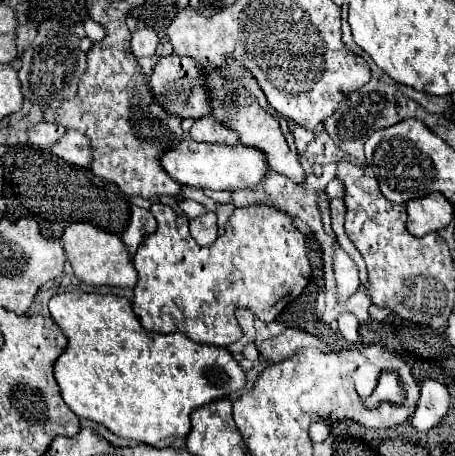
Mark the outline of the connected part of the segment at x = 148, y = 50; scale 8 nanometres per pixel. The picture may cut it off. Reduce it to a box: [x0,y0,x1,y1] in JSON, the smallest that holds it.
[130,28,158,56]

